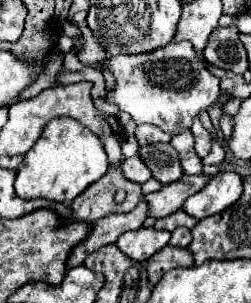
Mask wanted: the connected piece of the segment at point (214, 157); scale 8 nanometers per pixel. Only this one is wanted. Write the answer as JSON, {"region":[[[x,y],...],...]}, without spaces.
{"region":[[[217,134],[211,135],[212,146],[210,154],[202,159],[203,165],[219,165],[225,158],[226,151],[217,136]]]}

